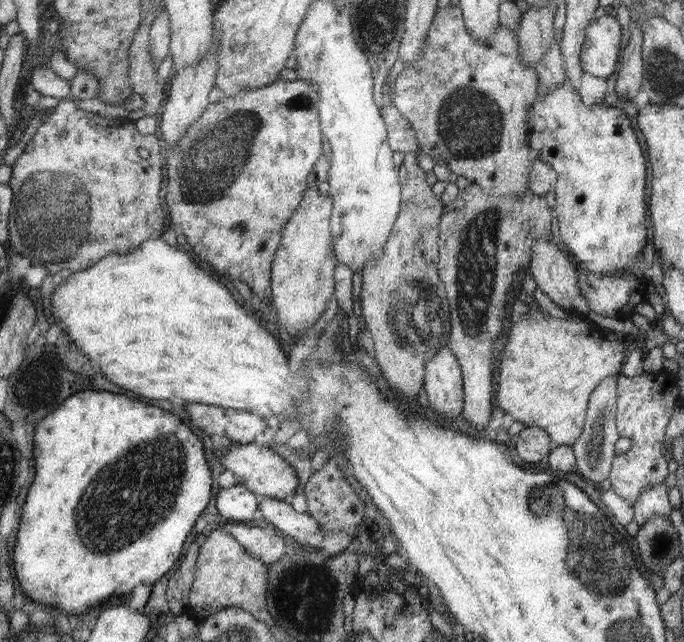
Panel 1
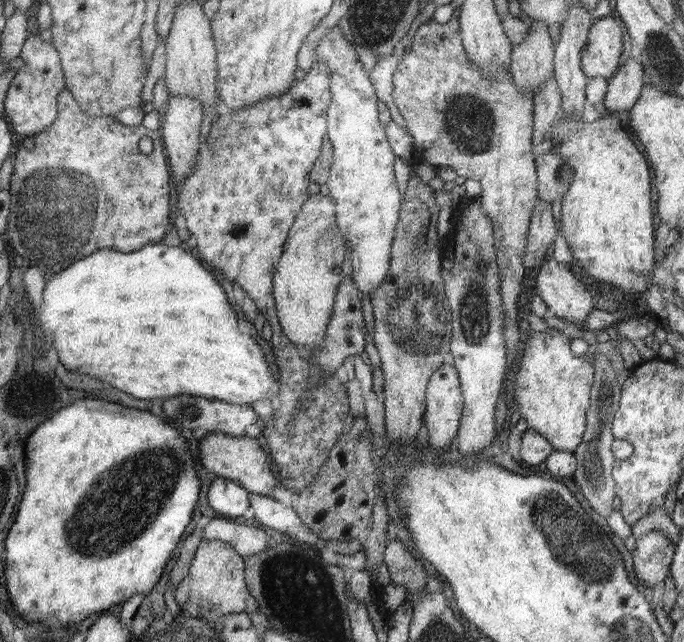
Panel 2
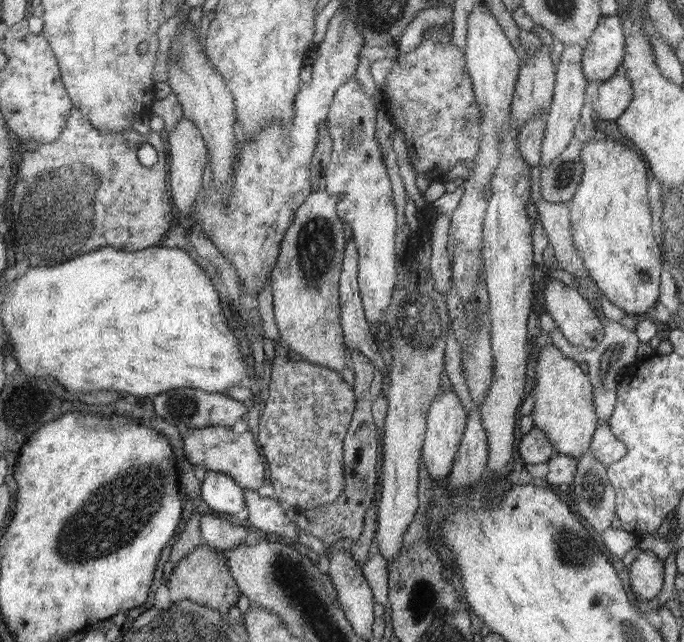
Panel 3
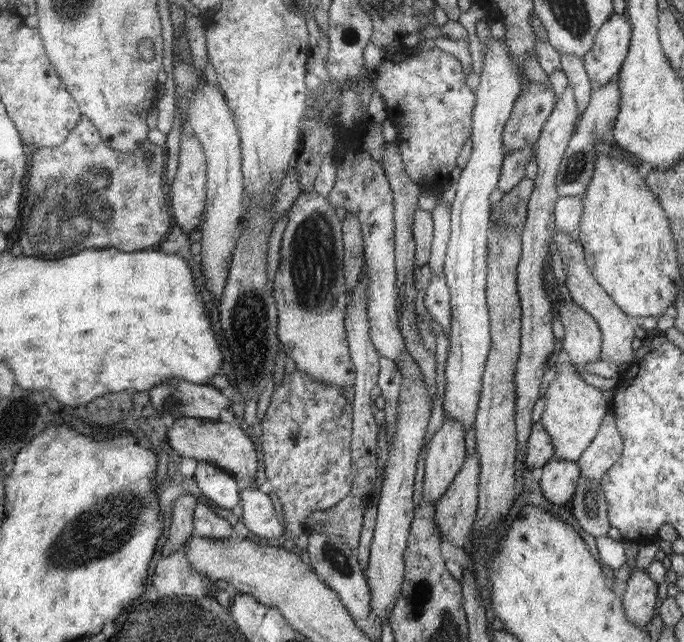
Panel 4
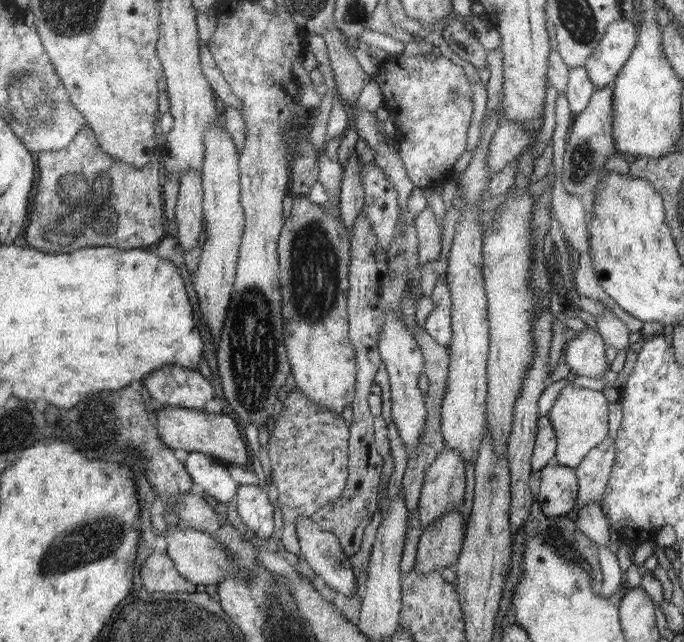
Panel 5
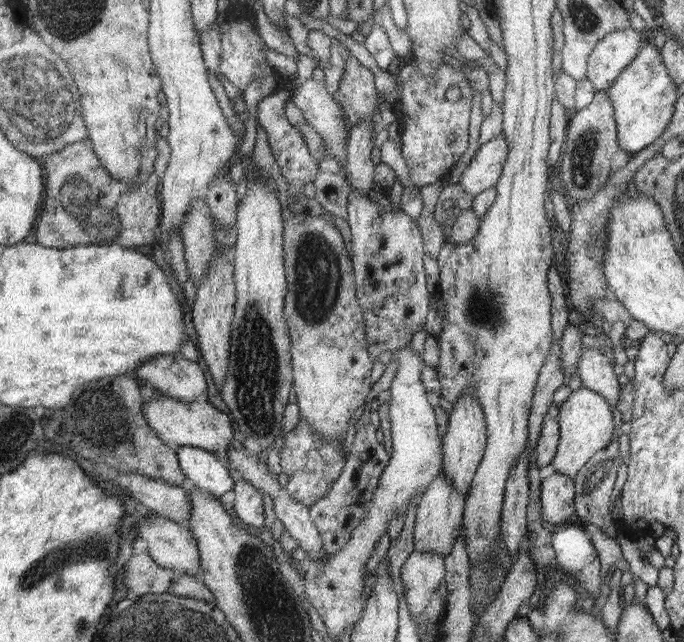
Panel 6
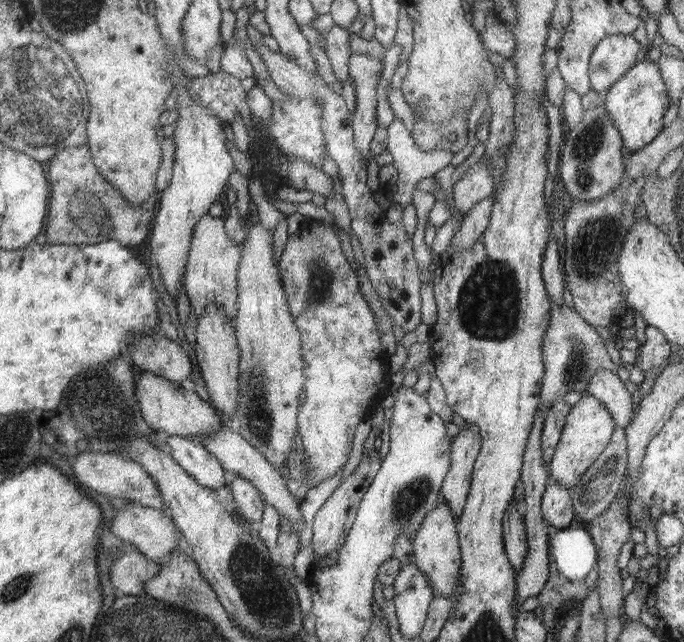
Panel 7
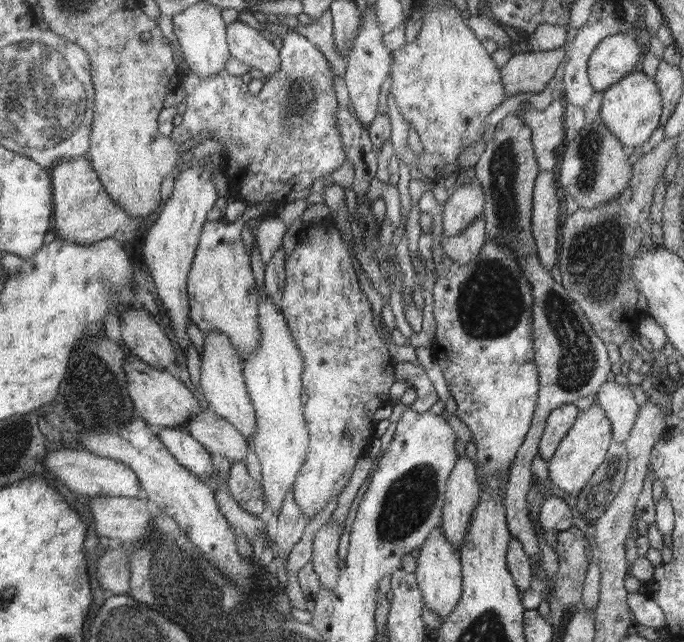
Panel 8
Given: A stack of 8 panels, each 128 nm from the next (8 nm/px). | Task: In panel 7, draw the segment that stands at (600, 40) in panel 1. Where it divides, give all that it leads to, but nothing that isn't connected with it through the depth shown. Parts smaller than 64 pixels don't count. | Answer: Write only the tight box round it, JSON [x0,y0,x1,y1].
[590,35,642,94]

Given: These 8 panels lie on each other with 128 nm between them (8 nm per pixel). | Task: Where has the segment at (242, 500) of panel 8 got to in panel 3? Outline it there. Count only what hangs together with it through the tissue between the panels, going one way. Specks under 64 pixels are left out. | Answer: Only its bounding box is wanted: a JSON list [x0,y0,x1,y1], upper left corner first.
[246,490,298,544]

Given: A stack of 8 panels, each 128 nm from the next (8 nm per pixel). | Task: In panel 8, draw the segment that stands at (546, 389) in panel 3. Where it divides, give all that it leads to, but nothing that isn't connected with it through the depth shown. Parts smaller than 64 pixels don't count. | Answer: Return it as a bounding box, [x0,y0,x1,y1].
[548,403,613,498]

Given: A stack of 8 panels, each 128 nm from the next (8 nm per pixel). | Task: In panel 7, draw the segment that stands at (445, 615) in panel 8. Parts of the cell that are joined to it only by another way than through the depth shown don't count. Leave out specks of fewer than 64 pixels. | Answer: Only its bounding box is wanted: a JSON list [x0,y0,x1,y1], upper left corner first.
[411,493,462,598]

